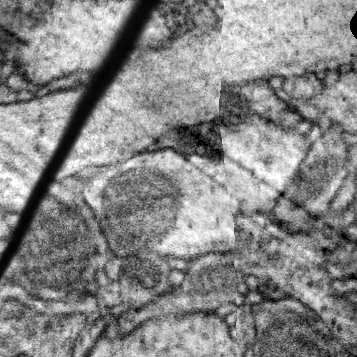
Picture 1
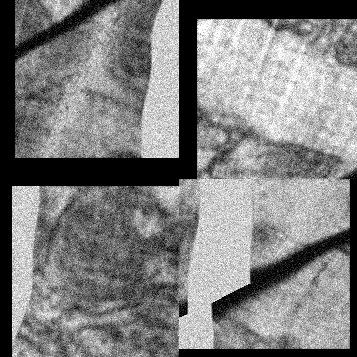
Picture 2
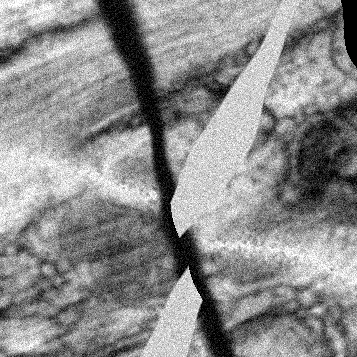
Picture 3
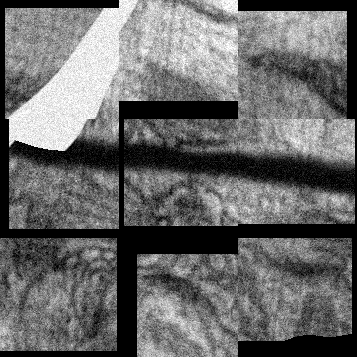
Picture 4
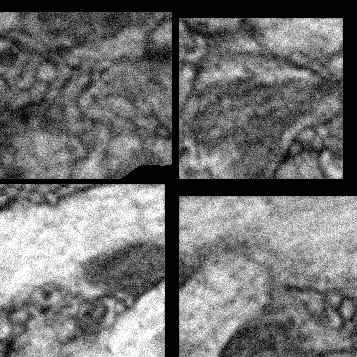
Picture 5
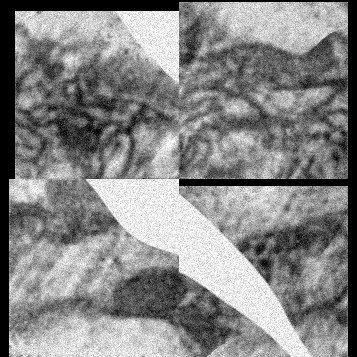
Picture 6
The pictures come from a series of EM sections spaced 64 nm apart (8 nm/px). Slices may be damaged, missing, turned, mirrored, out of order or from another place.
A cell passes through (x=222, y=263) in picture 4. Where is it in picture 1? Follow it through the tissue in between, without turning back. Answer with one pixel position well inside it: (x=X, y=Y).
(x=106, y=296)

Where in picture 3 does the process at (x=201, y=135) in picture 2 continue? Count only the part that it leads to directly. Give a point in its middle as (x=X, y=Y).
(x=232, y=69)

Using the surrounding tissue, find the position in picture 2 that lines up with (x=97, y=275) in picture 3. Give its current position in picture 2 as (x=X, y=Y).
(x=140, y=261)

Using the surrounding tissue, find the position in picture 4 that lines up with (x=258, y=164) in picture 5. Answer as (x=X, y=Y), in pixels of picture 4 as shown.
(x=29, y=254)

